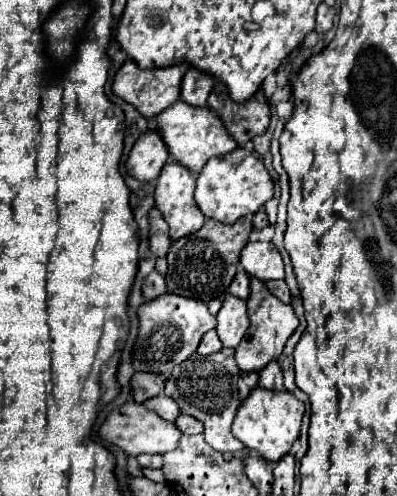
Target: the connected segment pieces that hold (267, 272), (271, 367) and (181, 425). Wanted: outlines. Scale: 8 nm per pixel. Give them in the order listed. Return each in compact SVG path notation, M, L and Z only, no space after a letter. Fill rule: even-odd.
M249 241L247 247L241 251L241 265L245 271L261 281L269 279L283 279L283 259L281 253L273 243Z
M271 361L263 371L259 371L259 387L269 391L283 391L283 373L277 361Z
M179 415L179 419L175 421L175 425L177 425L177 429L183 435L199 435L199 433L203 433L203 425L197 419L191 419L187 415Z

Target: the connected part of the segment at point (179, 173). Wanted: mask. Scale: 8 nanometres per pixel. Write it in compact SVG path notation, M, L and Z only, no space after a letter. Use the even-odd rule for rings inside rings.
M174 162L166 163L157 179L155 207L167 221L169 237L173 241L199 231L205 223L205 217L194 200L195 184L194 174Z

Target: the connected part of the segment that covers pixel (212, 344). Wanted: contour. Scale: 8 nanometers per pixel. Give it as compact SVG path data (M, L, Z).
M211 329L211 331L207 331L207 333L203 335L197 353L199 353L199 355L211 355L211 353L215 353L215 351L221 351L221 347L223 347L223 345L221 345L221 341L219 341L219 337L217 337L217 331Z

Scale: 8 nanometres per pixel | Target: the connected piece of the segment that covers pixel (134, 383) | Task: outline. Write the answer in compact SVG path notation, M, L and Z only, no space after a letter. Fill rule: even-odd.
M133 373L131 377L131 397L137 403L143 403L163 391L165 377L151 373Z

